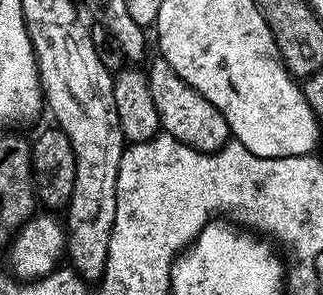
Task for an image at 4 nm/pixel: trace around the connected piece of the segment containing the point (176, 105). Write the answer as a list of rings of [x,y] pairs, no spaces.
[[[153,58],[148,61],[147,75],[149,78],[149,89],[151,90],[151,99],[155,102],[155,110],[159,114],[161,123],[161,132],[166,136],[175,138],[183,142],[183,146],[191,146],[200,152],[215,152],[222,148],[224,144],[229,143],[231,133],[223,114],[203,98],[171,66],[166,60]]]

